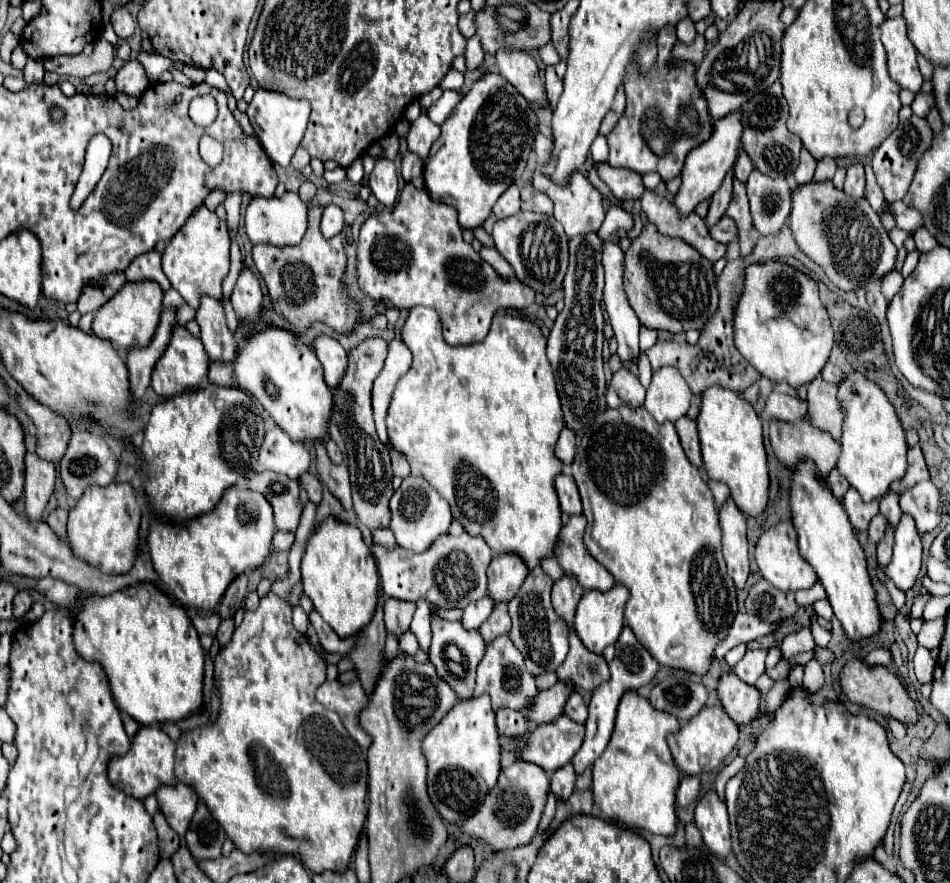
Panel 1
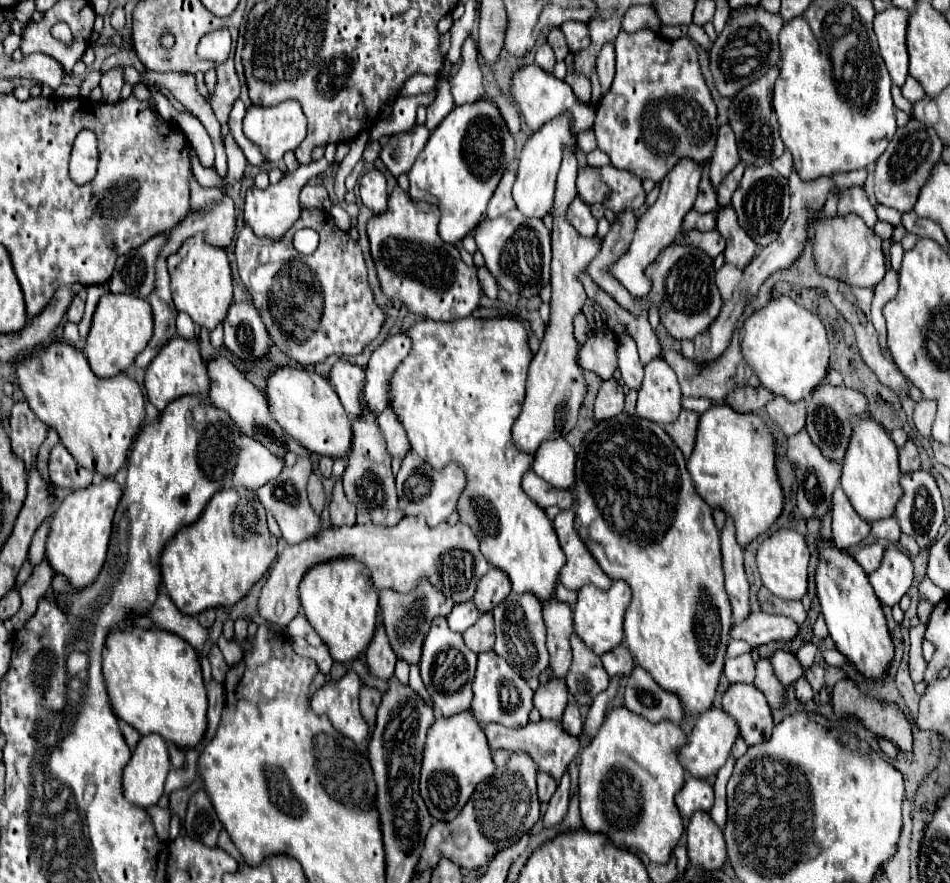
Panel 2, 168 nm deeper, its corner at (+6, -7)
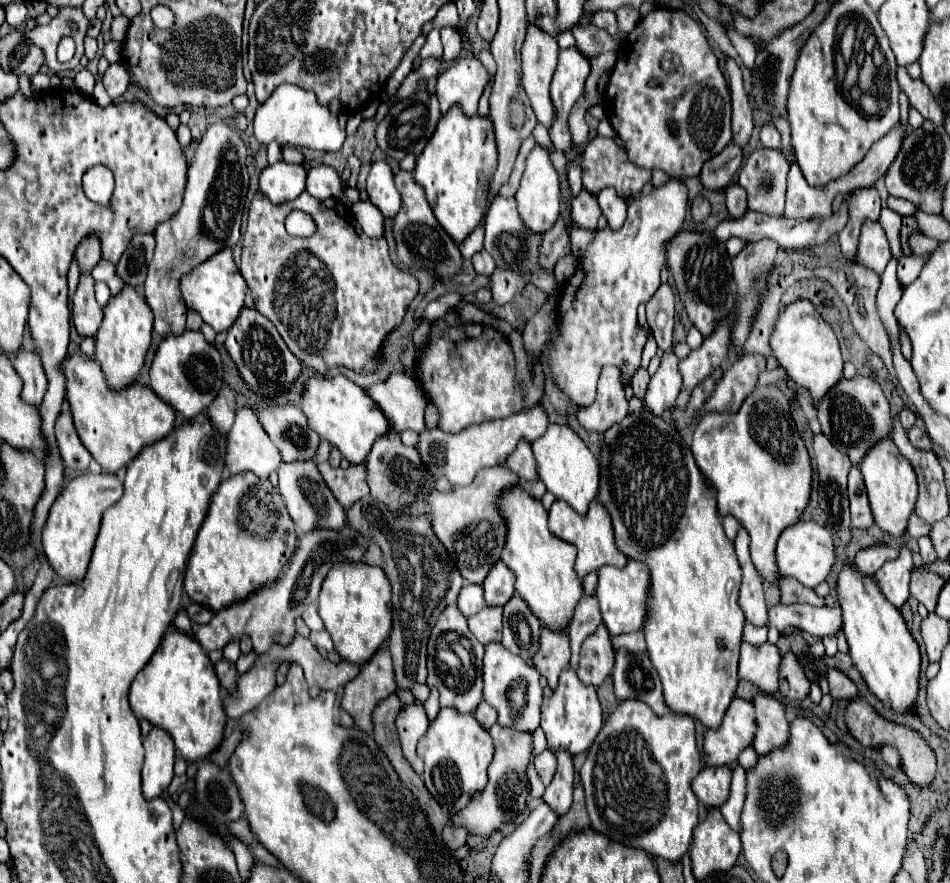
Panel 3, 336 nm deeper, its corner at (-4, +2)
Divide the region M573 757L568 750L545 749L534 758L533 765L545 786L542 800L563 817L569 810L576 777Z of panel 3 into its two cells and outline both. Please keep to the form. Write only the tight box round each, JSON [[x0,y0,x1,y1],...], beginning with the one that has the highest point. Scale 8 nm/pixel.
[[533,749,557,787],[542,749,576,817]]

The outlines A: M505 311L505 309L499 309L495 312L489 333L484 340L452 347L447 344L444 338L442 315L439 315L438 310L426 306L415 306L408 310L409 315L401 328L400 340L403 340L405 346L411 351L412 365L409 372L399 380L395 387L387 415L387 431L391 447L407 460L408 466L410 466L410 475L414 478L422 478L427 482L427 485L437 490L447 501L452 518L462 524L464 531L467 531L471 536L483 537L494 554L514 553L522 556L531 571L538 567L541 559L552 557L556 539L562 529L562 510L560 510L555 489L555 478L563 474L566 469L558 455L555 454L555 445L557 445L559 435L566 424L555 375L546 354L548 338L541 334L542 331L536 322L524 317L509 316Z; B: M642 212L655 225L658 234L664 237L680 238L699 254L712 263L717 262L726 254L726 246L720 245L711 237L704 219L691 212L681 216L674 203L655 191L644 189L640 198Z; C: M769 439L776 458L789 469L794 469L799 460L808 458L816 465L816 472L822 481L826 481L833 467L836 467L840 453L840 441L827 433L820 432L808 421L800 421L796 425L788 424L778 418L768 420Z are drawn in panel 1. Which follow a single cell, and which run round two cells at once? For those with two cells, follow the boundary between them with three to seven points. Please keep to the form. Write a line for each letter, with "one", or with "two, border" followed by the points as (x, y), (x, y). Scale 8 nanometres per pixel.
A: one
B: one
C: one

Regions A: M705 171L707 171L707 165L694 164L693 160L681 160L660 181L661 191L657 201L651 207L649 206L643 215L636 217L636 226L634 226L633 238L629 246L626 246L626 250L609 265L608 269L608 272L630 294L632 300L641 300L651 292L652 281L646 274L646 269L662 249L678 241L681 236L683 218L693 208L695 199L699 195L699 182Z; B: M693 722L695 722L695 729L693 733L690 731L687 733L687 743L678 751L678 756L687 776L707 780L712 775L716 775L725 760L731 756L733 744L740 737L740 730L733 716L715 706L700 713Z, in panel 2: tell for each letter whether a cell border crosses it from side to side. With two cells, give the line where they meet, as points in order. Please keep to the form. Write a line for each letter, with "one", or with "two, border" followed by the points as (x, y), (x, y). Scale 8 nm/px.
A: one
B: one

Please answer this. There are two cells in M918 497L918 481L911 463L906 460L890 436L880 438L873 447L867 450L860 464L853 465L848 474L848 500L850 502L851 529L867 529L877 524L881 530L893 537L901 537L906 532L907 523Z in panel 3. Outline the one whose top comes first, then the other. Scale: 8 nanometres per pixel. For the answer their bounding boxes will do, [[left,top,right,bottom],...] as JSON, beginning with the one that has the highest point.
[[860,436,918,537],[848,465,874,529]]

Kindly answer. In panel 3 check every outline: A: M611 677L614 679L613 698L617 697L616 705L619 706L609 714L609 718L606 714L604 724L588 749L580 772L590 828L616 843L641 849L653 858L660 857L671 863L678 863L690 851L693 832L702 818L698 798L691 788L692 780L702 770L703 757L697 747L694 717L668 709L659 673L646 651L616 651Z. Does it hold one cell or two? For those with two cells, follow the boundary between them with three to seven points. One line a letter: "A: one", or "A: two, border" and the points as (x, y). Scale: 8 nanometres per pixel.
A: two, border (617, 702), (630, 698), (640, 699), (657, 715), (664, 714), (668, 709)

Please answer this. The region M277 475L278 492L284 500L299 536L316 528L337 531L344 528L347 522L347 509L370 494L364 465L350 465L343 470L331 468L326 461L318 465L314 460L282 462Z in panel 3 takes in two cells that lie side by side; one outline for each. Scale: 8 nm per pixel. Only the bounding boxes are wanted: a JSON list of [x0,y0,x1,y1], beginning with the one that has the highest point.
[[277,460,346,535],[317,461,370,511]]

